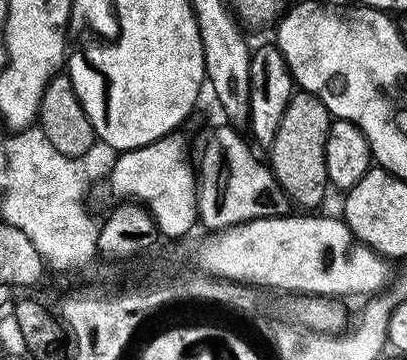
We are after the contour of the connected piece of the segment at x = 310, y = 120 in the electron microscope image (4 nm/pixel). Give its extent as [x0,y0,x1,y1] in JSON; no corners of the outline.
[268,91,332,210]

